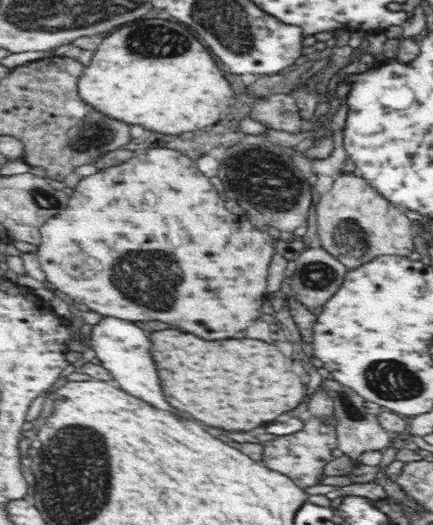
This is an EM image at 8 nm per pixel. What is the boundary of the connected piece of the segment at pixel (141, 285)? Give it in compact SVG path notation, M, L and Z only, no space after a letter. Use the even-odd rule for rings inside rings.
M147 148L147 150L135 152L134 155L131 158L128 158L123 164L118 164L100 170L94 175L82 177L78 185L71 190L66 207L58 215L56 215L55 218L47 220L47 222L40 228L40 237L41 244L39 244L38 250L36 251L40 268L45 272L47 281L53 284L57 290L61 290L63 294L67 294L67 296L73 300L74 304L85 304L85 306L88 306L90 310L93 310L93 312L98 312L104 317L121 318L121 320L131 320L131 322L137 322L137 320L143 320L143 322L147 322L147 320L161 320L161 322L167 322L167 324L171 324L171 326L175 326L175 328L181 328L181 330L215 330L215 332L193 332L195 336L199 336L199 338L205 338L205 340L241 338L241 336L243 336L241 332L243 332L243 330L245 330L245 328L247 328L247 326L249 326L253 320L257 320L257 318L261 316L261 306L263 306L263 299L264 296L268 293L268 268L270 265L271 256L273 256L273 254L276 252L276 241L273 239L273 236L269 235L267 232L257 229L257 227L255 227L250 221L247 221L246 215L240 217L239 215L230 212L225 207L225 201L221 199L221 196L219 196L217 189L213 187L213 184L211 181L209 181L209 178L201 173L201 170L199 170L197 167L196 161L192 160L186 155L179 153L177 150L172 150L169 148Z

